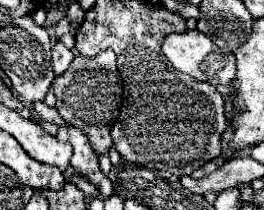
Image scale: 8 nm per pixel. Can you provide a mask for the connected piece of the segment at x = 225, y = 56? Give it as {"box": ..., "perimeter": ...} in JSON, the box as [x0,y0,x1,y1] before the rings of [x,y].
{"box":[161,29,237,89],"perimeter":[[[197,29],[193,31],[185,31],[185,33],[171,33],[165,37],[163,45],[161,45],[165,57],[171,61],[171,65],[199,81],[207,81],[219,89],[223,87],[229,87],[231,81],[235,79],[235,71],[237,71],[237,65],[235,65],[235,55],[227,49],[221,49],[217,47],[209,37],[205,37],[203,33],[199,33]]]}

